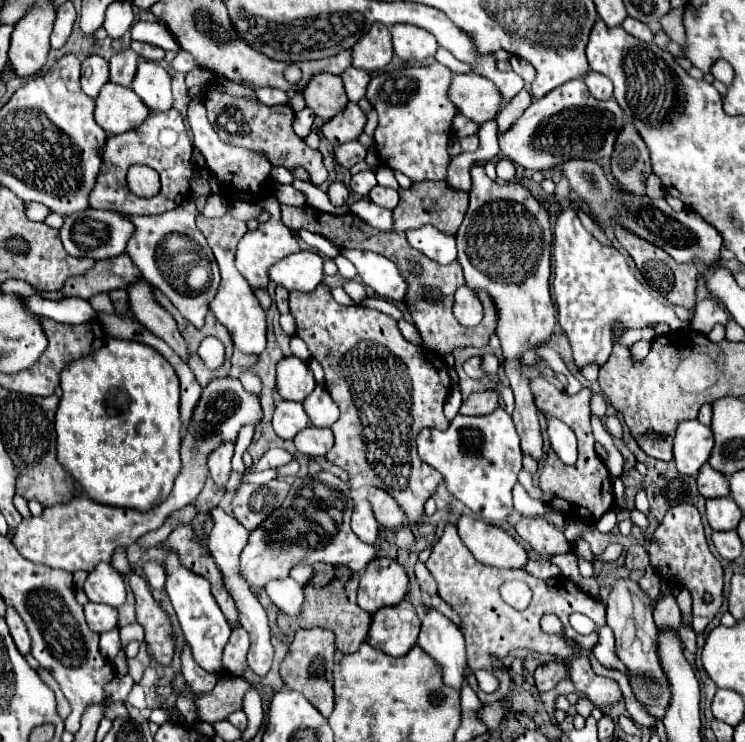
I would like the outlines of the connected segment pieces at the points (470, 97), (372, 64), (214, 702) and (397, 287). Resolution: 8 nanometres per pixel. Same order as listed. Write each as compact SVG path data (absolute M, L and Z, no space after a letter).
M456 75L450 85L450 99L452 103L472 121L478 125L496 119L502 107L502 93L496 91L496 85L478 75Z
M374 23L372 29L352 47L352 67L364 71L384 69L392 61L390 29L382 23Z
M228 675L216 683L212 693L198 699L198 719L216 723L226 719L230 713L242 709L242 699L252 685L244 677Z
M342 251L344 257L348 257L354 267L358 269L360 279L364 285L372 287L380 297L390 301L402 301L408 289L408 283L400 275L398 267L386 259L384 255L376 255L372 251Z

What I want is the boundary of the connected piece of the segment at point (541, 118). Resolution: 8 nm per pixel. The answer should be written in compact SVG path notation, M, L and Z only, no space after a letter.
M576 79L560 85L542 99L534 99L520 119L516 119L508 131L498 135L498 145L502 155L524 169L544 171L572 159L600 161L610 157L622 125L622 109L616 99L608 99L606 103L596 101L590 97L584 81Z

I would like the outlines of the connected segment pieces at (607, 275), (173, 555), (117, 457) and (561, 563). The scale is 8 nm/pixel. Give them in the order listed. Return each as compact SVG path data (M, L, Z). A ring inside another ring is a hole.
M566 209L554 225L554 301L558 307L558 323L566 333L574 363L578 369L596 363L602 367L612 351L612 323L620 321L626 329L644 329L652 323L668 323L672 331L686 329L676 313L654 299L630 271L624 255L612 247L598 243L580 223L576 209Z
M168 549L168 553L164 555L164 573L166 573L166 593L174 605L174 611L178 615L184 637L186 637L188 645L192 647L192 657L204 671L208 671L212 675L224 675L222 673L224 671L222 651L230 637L230 625L228 625L224 613L220 611L216 599L212 597L208 579L198 577L196 573L186 569L180 563L178 553L172 549Z
M108 339L100 351L64 367L60 387L64 393L56 411L56 455L66 473L70 473L96 503L132 507L138 511L148 511L150 507L160 505L170 495L174 479L182 469L182 421L178 413L180 387L172 365L158 351L152 351L152 347Z
M572 551L572 553L566 553L566 555L556 555L554 559L552 559L552 563L556 563L560 569L562 569L562 573L564 573L564 577L568 577L570 581L574 581L576 585L580 583L580 571L578 571L578 555Z

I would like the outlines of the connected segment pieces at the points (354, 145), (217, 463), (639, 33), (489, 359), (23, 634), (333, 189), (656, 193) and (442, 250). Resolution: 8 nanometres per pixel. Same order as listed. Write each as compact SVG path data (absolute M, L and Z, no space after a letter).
M348 141L344 145L334 147L334 157L342 167L352 167L358 161L364 161L366 157L366 149L358 143L358 141Z
M224 441L220 443L210 455L208 455L208 471L214 479L216 485L224 487L228 477L230 477L230 461L234 455L234 443L232 441Z
M626 17L622 27L624 27L626 33L630 33L632 37L636 37L640 41L652 41L652 37L654 37L654 33L650 31L648 25L644 25L644 23L640 23L638 19L632 19L632 17Z
M484 355L482 363L480 363L480 369L484 373L488 373L488 375L496 375L498 369L500 369L500 363L498 363L498 359L494 355Z
M8 607L8 613L6 613L6 623L10 627L10 633L12 633L12 639L18 647L18 651L22 655L28 655L30 653L30 635L24 627L24 621L16 615L16 611L12 611L12 607Z
M330 183L328 187L328 197L330 197L330 203L340 207L340 205L346 205L348 201L348 189L344 183Z
M656 175L648 177L648 181L646 181L646 195L648 197L664 197L666 195L666 191L664 191L664 187L662 187L662 183L660 183L660 179Z
M434 227L412 229L406 235L408 235L408 243L414 249L418 249L420 253L424 253L426 257L434 259L440 265L448 265L456 259L456 241L454 241L454 237L444 235Z

